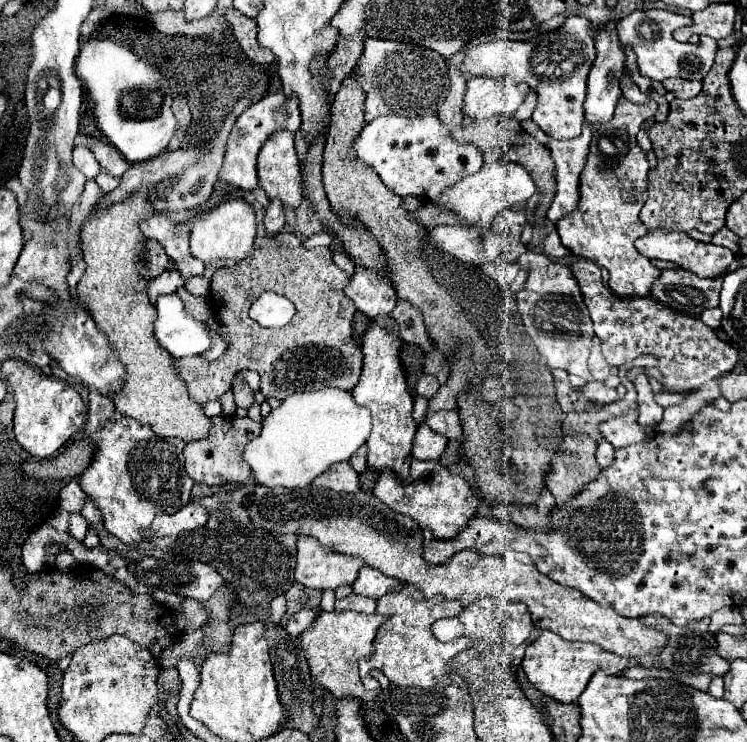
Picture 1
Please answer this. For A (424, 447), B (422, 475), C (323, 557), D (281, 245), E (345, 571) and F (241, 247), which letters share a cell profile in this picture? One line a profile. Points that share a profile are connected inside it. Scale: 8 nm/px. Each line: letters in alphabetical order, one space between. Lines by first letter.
A
B
C E
D
F

